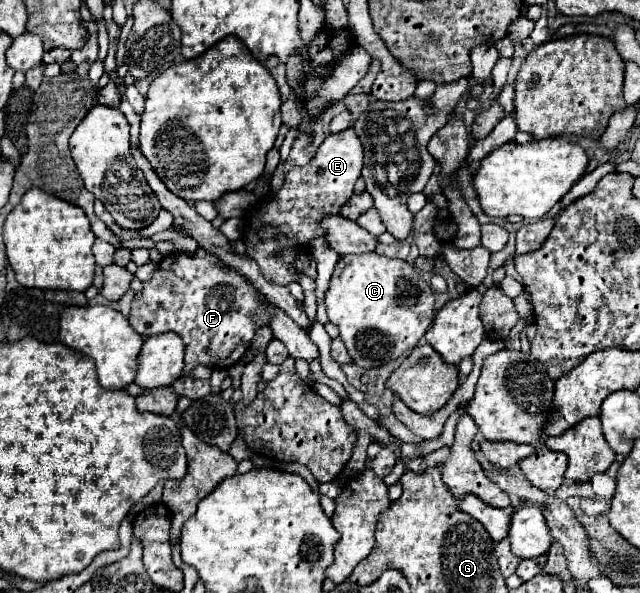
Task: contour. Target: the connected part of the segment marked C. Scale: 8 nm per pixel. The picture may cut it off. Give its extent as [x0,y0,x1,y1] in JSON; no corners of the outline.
[325,253,435,369]

